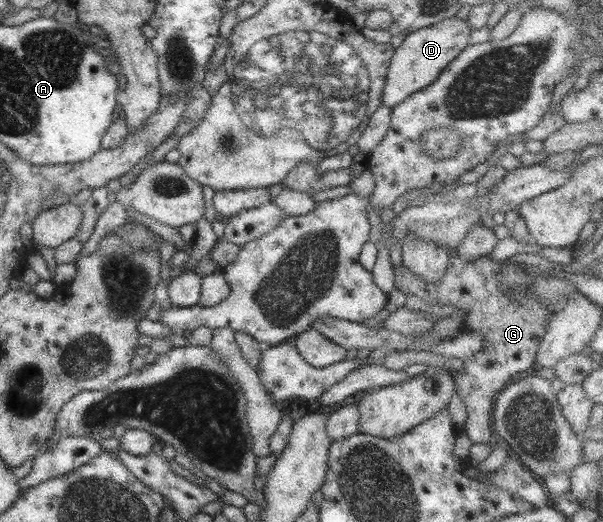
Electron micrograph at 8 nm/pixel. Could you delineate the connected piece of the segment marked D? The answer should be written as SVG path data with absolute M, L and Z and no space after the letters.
M454 16L434 22L433 25L408 34L391 57L381 103L392 109L395 105L398 105L398 102L406 100L411 93L434 83L442 70L455 57L458 57L463 49L469 46L473 30L470 29L468 24L468 20Z

